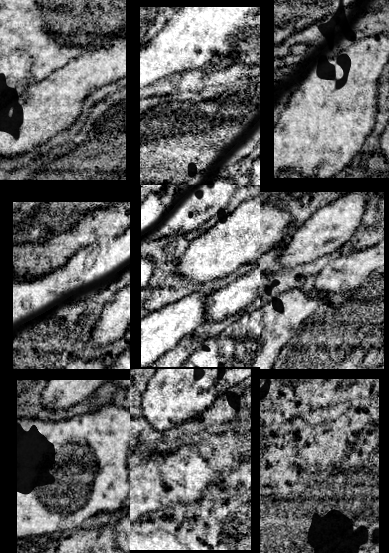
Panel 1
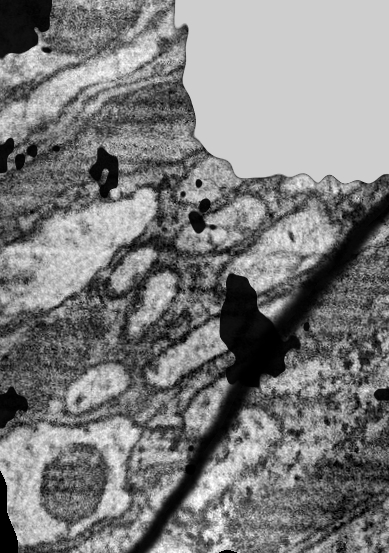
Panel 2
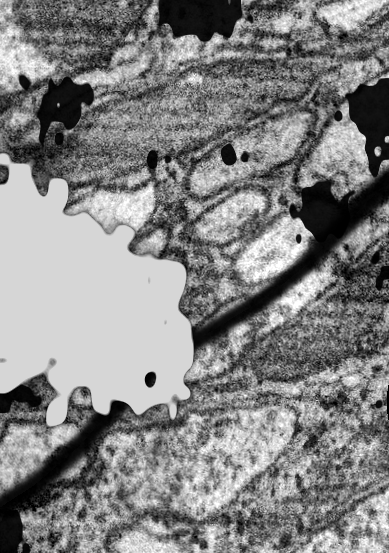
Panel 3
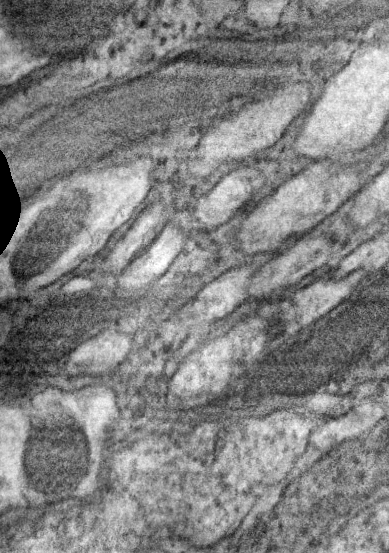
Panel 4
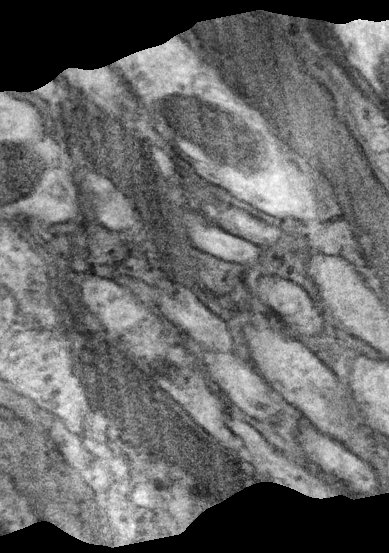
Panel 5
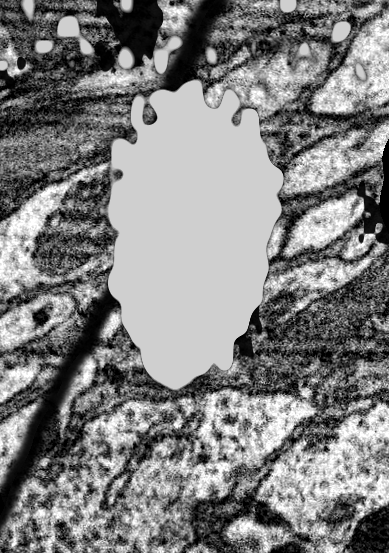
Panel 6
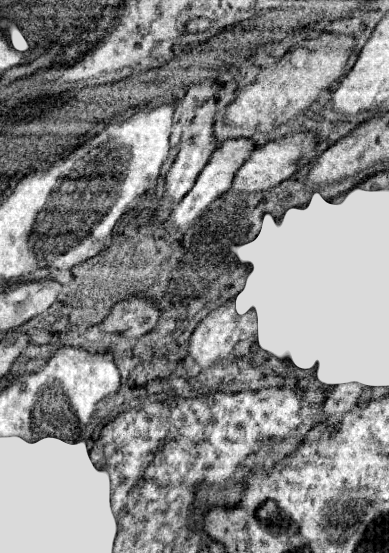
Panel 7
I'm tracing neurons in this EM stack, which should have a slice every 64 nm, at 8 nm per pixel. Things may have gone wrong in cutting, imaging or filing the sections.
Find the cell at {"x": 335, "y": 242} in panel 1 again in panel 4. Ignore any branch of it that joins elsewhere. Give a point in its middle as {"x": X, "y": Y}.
{"x": 379, "y": 196}

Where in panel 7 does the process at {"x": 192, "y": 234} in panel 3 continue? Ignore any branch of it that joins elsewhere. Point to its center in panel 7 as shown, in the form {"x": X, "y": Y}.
{"x": 275, "y": 162}

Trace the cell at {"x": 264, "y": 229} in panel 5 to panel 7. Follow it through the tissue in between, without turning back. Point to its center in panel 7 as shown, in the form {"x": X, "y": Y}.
{"x": 198, "y": 145}

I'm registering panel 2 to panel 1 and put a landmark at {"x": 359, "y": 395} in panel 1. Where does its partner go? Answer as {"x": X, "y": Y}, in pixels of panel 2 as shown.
{"x": 355, "y": 376}

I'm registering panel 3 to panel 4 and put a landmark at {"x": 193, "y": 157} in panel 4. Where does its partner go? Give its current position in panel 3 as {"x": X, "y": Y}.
{"x": 203, "y": 168}

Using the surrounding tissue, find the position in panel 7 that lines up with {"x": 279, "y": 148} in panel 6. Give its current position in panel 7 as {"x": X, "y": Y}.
{"x": 295, "y": 155}

